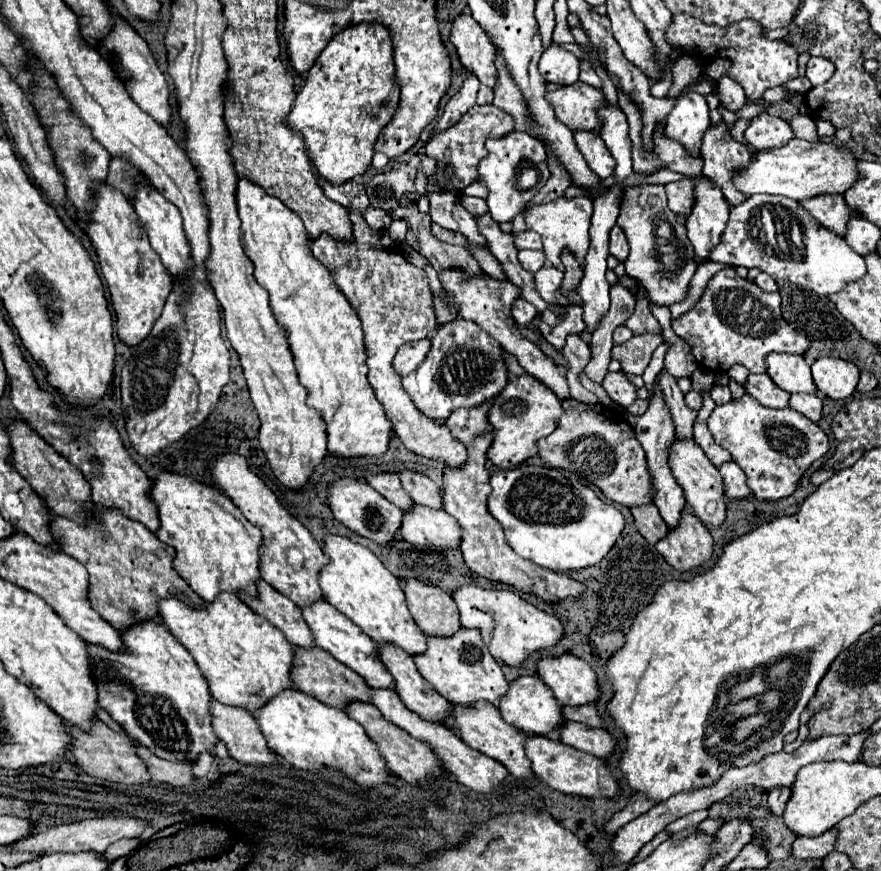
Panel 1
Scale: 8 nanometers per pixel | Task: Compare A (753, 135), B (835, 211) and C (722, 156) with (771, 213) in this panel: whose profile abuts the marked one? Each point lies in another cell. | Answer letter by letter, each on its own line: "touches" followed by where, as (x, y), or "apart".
A: apart
B: touches (820, 223)
C: touches (739, 204)

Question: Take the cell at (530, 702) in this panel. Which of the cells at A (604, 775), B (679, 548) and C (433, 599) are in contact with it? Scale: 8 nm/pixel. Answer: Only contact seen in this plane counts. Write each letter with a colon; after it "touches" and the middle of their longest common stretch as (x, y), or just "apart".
A: touches (540, 735)
B: apart
C: apart

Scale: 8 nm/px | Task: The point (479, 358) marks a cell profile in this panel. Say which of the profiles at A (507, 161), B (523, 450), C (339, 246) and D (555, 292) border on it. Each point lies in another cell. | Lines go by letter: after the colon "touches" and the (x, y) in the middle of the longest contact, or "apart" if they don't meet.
A: apart
B: touches (501, 390)
C: touches (416, 405)
D: apart

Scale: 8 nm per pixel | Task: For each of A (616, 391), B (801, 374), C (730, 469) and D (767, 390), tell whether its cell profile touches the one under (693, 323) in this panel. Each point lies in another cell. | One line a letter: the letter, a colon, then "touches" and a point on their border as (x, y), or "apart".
A: apart
B: touches (779, 352)
C: apart
D: touches (758, 373)

